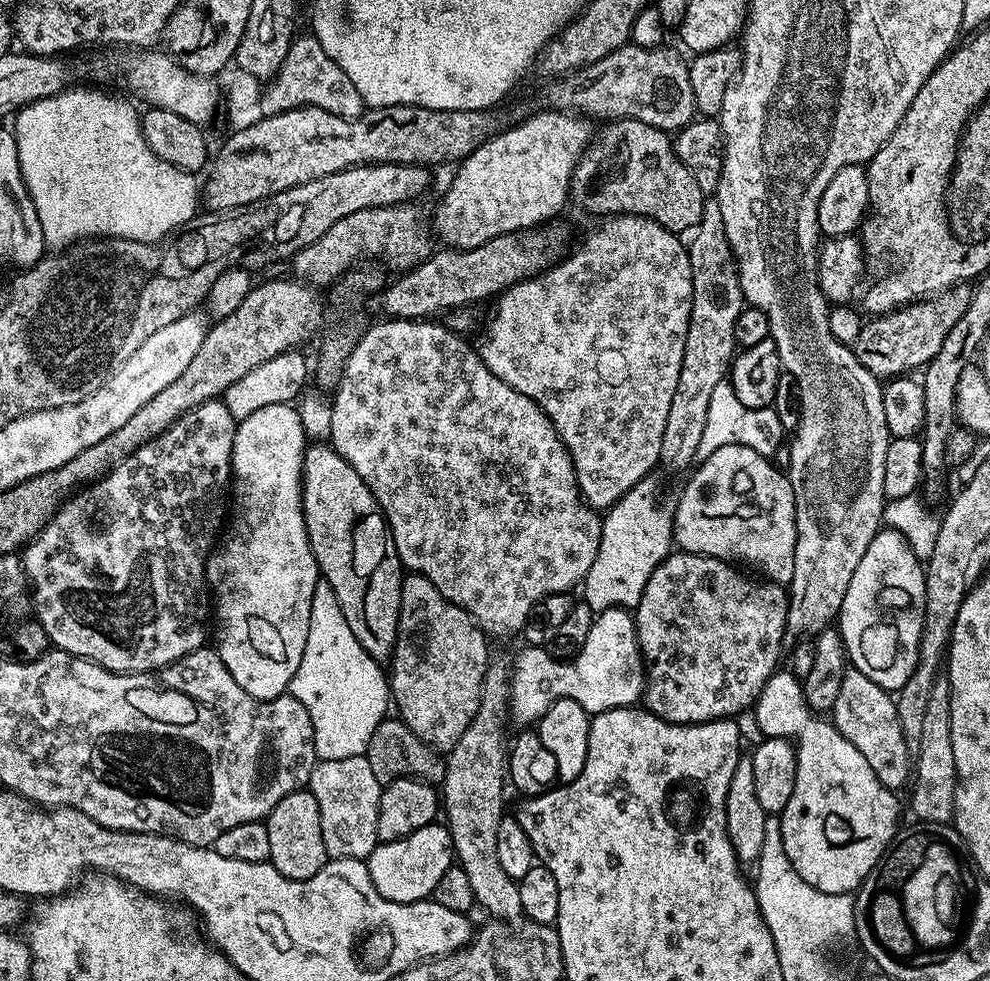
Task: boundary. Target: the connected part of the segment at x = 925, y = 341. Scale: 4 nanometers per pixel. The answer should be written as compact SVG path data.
M967 283L956 284L931 298L879 315L861 327L858 338L850 347L858 362L878 378L900 378L911 373L908 372L911 368L923 369L934 354L942 350L942 342L946 342L946 334L950 334L954 322L966 314L971 297L972 288Z

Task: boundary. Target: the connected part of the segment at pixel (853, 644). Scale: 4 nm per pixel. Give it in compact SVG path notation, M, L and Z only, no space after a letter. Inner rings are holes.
M881 530L877 532L874 542L866 546L866 554L862 554L862 562L858 562L858 570L854 570L854 578L850 578L846 598L839 608L842 616L840 633L851 665L866 674L870 682L887 688L893 694L906 686L919 662L927 602L924 578L925 565L915 556L903 535L893 530Z

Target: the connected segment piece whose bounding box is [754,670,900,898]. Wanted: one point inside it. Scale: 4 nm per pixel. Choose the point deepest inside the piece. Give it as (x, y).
(839, 821)

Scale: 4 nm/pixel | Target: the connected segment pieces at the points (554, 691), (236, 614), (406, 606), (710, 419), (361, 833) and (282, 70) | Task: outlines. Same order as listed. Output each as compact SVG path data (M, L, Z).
M612 607L599 613L594 624L594 631L580 652L571 662L561 662L551 655L547 647L525 647L525 652L516 660L512 677L512 708L514 716L521 720L521 725L530 726L539 721L550 710L555 700L563 696L578 702L589 714L605 712L611 708L627 708L635 705L636 700L646 692L646 660L640 648L640 637L636 630L633 613L627 607Z
M291 403L263 406L262 409L254 411L245 420L237 423L236 437L232 447L234 503L230 508L230 523L223 533L218 547L206 561L206 580L210 585L211 595L214 597L214 616L215 619L216 616L220 619L220 644L218 643L220 657L226 670L230 670L230 674L234 674L234 682L238 682L238 686L242 686L242 690L246 690L246 694L250 694L255 700L272 700L276 696L282 696L288 692L288 684L294 678L294 674L302 662L302 650L306 650L306 634L310 634L310 602L314 598L316 581L321 579L320 567L316 564L312 553L304 521L302 467L305 447L306 435L300 421L300 413Z
M408 574L401 579L400 582L400 624L396 627L396 646L392 650L390 657L390 665L392 664L392 672L390 668L390 700L393 705L400 707L398 712L399 719L403 720L404 725L410 730L414 730L414 734L418 734L418 738L422 738L427 744L432 745L437 750L451 750L456 745L456 740L462 738L464 731L470 726L470 722L474 718L474 714L480 705L480 690L484 687L484 675L490 663L490 655L488 656L488 644L484 641L486 637L485 629L476 623L475 617L471 615L463 606L454 604L447 600L441 592L434 586L434 582L430 578L421 574Z
M725 382L719 384L714 389L714 395L710 397L710 410L706 414L706 430L702 430L702 440L698 442L695 459L700 462L706 461L718 450L735 444L746 446L758 454L772 458L779 450L784 435L786 429L775 407L751 408L748 404L743 404L736 389L731 383Z
M367 755L338 758L337 760L320 760L312 770L307 787L318 802L318 814L322 822L322 842L326 846L326 854L334 860L364 860L375 850L380 835L378 834L378 806L382 785L374 778L374 770L370 770Z
M313 34L297 35L293 39L276 73L261 91L261 117L282 114L295 108L326 110L343 120L358 120L366 111L364 100L354 82L351 82L346 72L326 54L321 42Z

